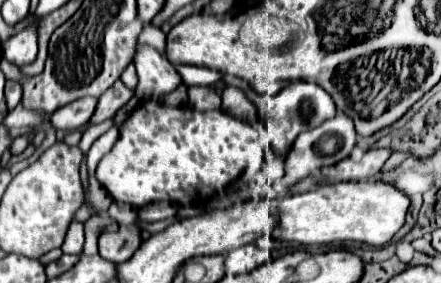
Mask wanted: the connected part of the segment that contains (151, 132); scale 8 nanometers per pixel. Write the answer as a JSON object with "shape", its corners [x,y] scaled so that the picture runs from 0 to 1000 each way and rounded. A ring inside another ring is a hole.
{"shape":[[[331,353],[277,438],[272,488],[263,495],[254,530],[222,572],[218,629],[259,707],[299,721],[308,735],[367,707],[431,721],[467,707],[503,664],[531,650],[558,601],[562,565],[580,523],[585,466],[503,389],[449,396],[440,382],[381,382],[354,353]]]}

